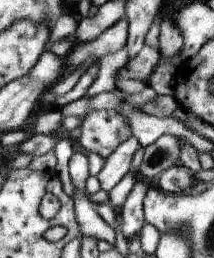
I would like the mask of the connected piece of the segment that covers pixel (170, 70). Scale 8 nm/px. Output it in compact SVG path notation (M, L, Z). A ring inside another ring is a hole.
M162 20L160 22L160 36L158 36L158 50L162 52L162 64L158 64L146 84L158 94L158 96L172 96L174 94L174 76L176 76L176 68L172 66L172 56L180 54L184 42L180 36L180 30L174 26L174 22L170 20Z

